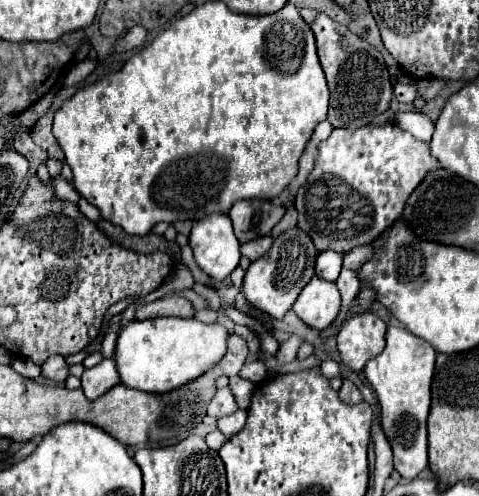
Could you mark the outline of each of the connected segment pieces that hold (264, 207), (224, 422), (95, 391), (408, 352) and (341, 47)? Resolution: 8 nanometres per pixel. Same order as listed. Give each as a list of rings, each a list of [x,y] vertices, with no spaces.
[[[239,200],[239,202],[233,204],[233,208],[229,212],[229,218],[233,222],[233,230],[235,230],[235,236],[237,236],[239,244],[245,244],[249,240],[257,240],[261,236],[271,234],[273,226],[283,218],[283,214],[285,214],[283,206],[273,206],[267,200]]]
[[[237,410],[237,412],[233,412],[229,416],[223,416],[221,420],[217,420],[217,424],[219,424],[219,430],[227,438],[231,438],[233,434],[237,434],[245,426],[245,420],[247,420],[247,410]]]
[[[103,358],[97,366],[89,368],[81,376],[81,388],[89,400],[95,400],[109,392],[119,380],[119,372],[111,358]]]
[[[389,326],[385,350],[363,368],[367,382],[375,388],[381,406],[381,428],[391,444],[395,470],[407,478],[417,478],[427,468],[427,416],[431,404],[431,382],[435,372],[435,350],[409,330]]]
[[[323,12],[315,16],[311,30],[317,40],[319,62],[327,76],[327,86],[331,92],[327,116],[329,122],[335,128],[363,128],[373,120],[373,116],[389,110],[393,86],[381,52]]]

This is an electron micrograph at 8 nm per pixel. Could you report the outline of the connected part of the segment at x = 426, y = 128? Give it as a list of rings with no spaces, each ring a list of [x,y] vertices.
[[[411,110],[411,112],[397,112],[395,114],[395,124],[399,124],[403,130],[411,132],[417,140],[431,142],[435,124],[423,112],[415,112],[415,110]]]

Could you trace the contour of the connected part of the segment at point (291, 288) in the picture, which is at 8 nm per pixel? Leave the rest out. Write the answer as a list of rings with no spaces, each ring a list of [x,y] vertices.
[[[291,228],[291,230],[283,232],[281,236],[275,238],[269,254],[265,254],[261,260],[251,262],[249,270],[245,272],[241,290],[247,298],[247,302],[253,308],[269,314],[271,318],[281,320],[291,310],[291,306],[295,304],[295,300],[301,294],[301,290],[305,288],[305,284],[309,284],[309,280],[313,278],[315,260],[317,260],[317,250],[305,232],[301,232],[299,228]]]

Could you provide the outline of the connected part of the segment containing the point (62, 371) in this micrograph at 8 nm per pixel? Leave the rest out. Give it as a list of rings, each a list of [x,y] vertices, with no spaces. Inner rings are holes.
[[[49,356],[49,360],[43,362],[41,366],[41,374],[49,380],[55,380],[55,382],[65,382],[67,380],[67,364],[65,364],[65,358],[63,356]]]

